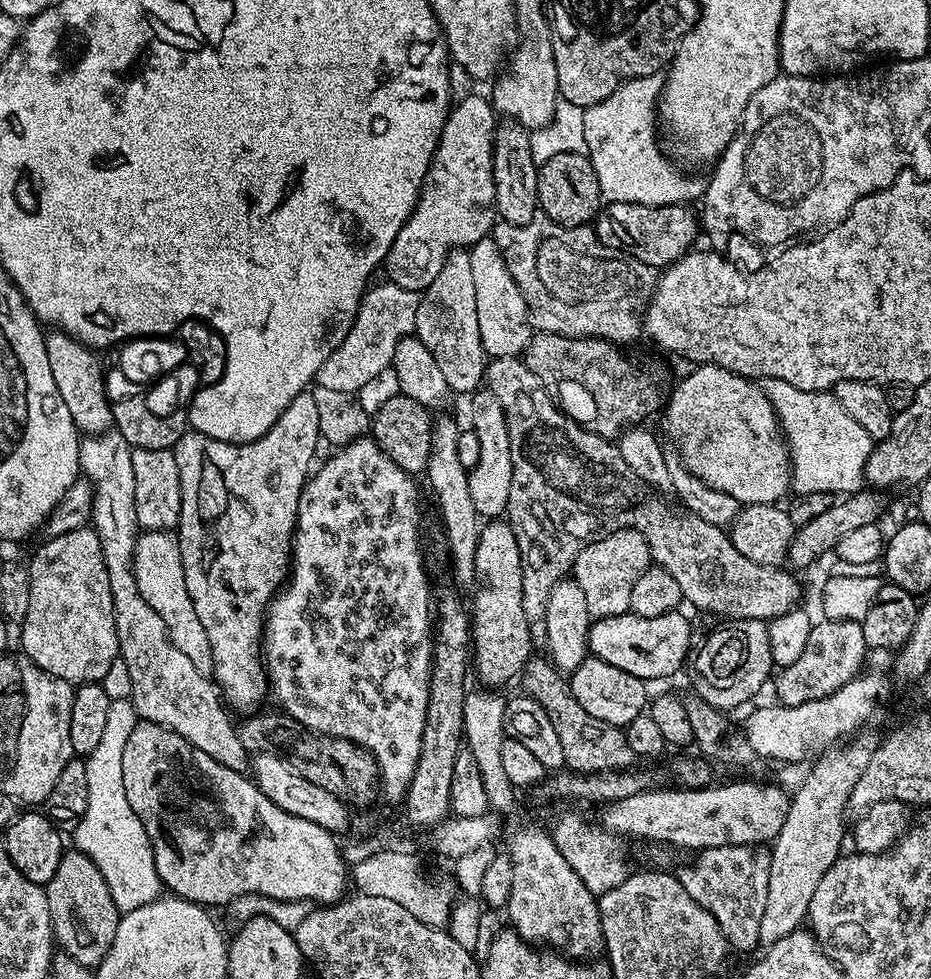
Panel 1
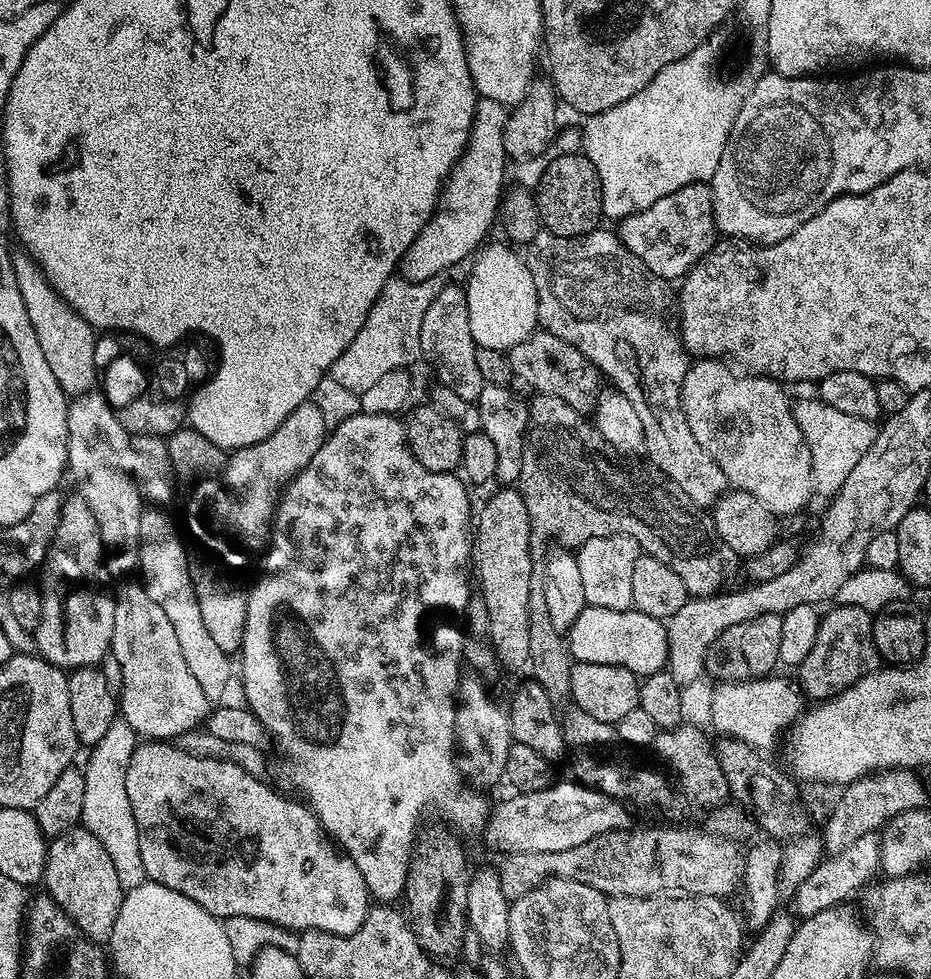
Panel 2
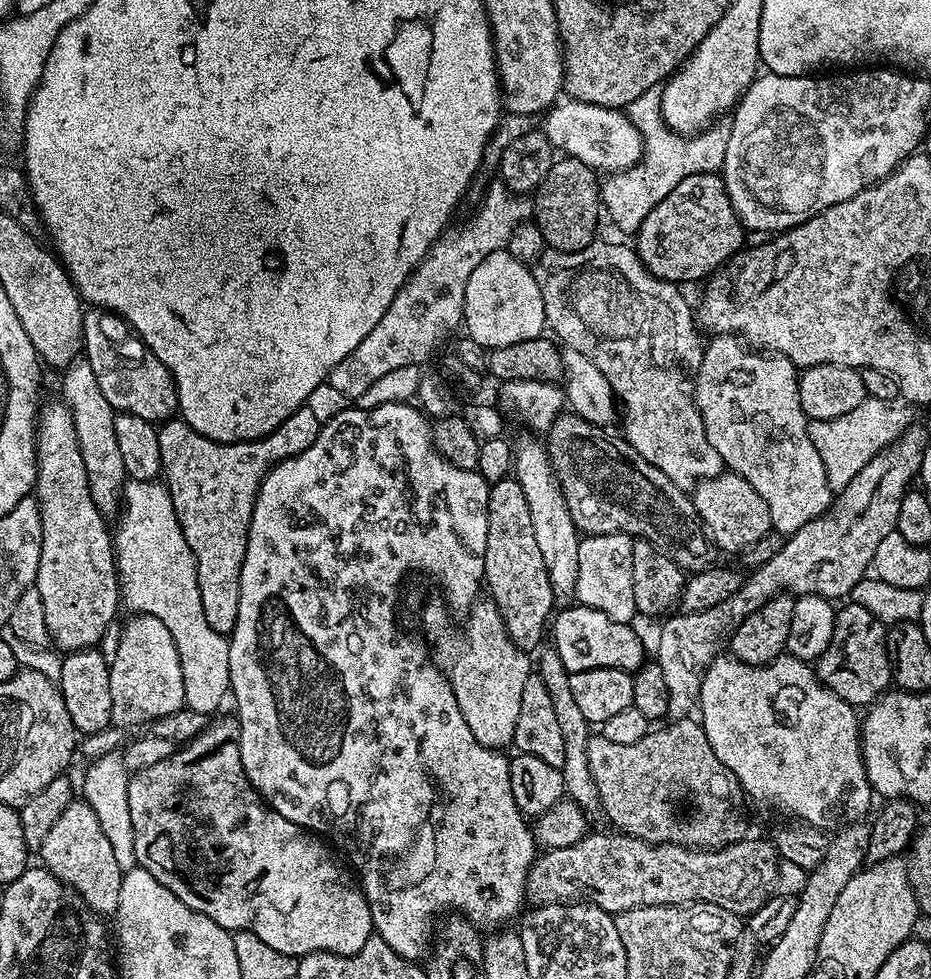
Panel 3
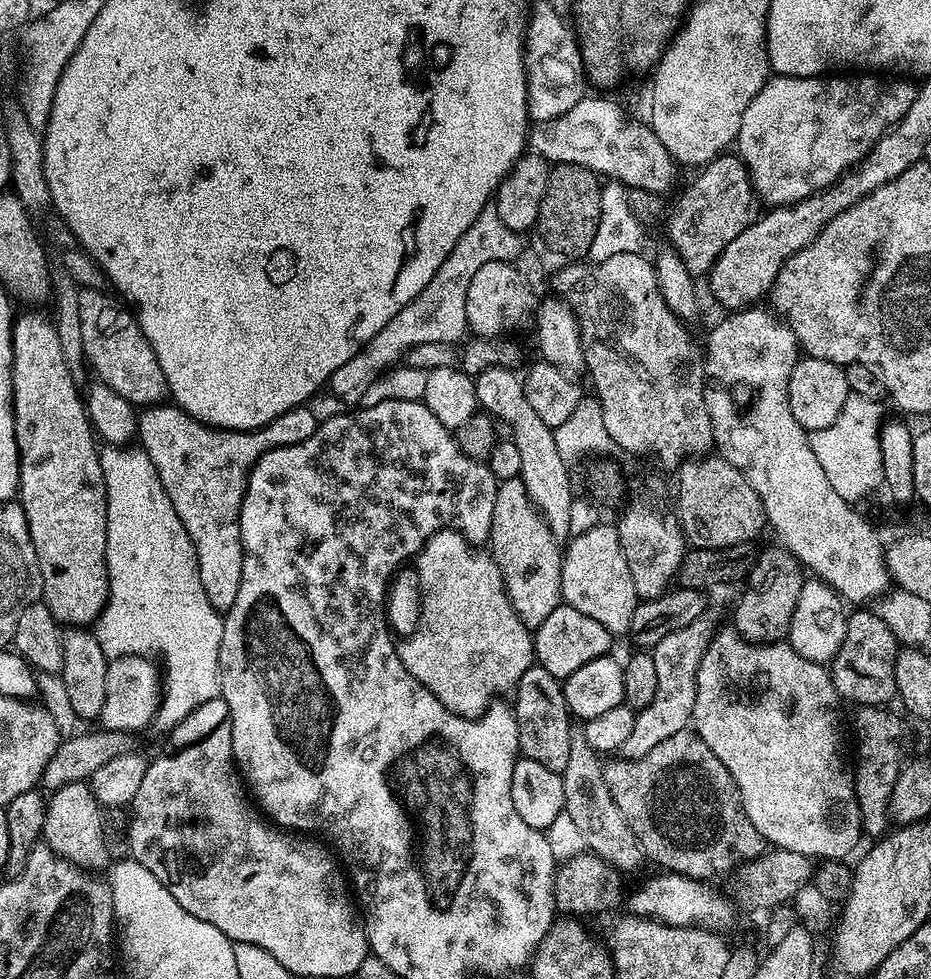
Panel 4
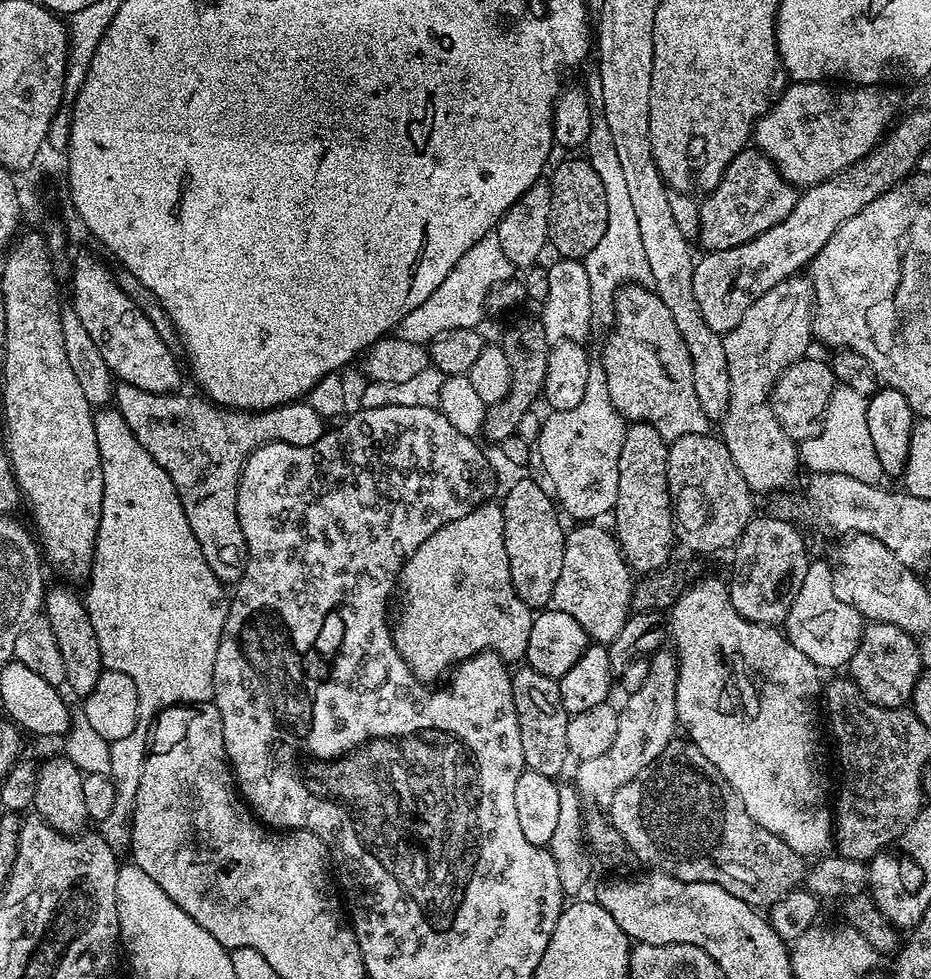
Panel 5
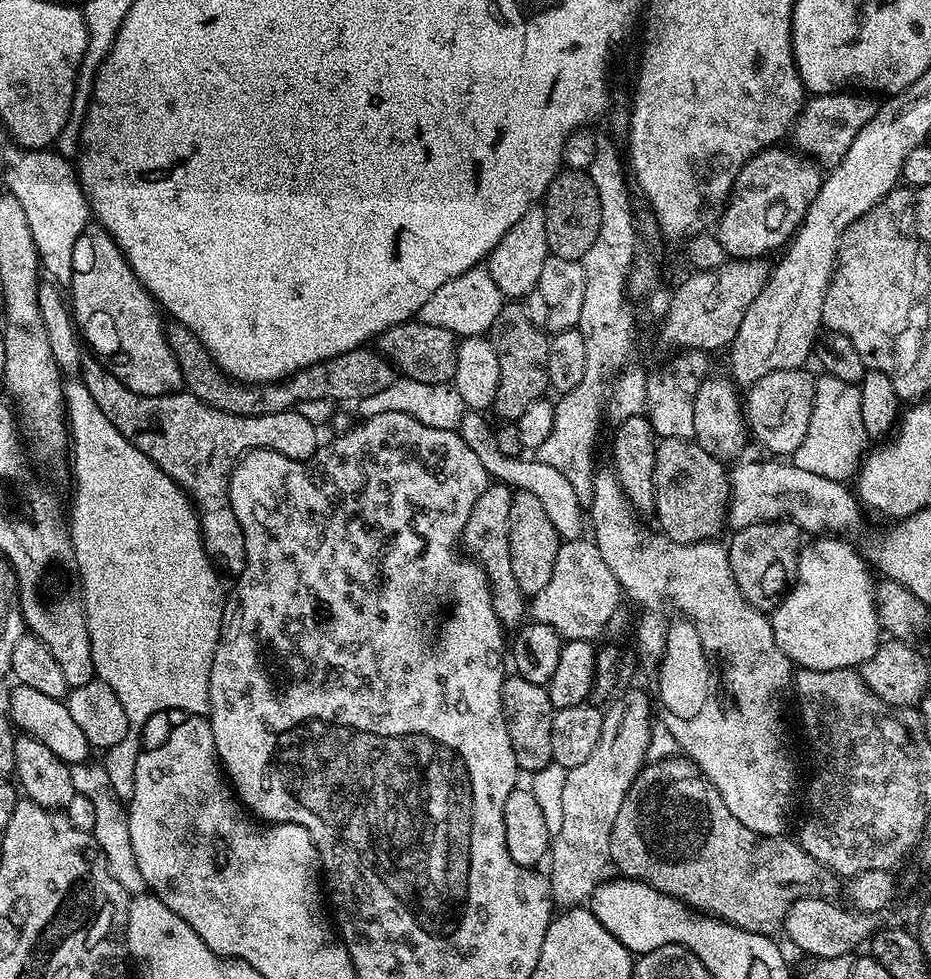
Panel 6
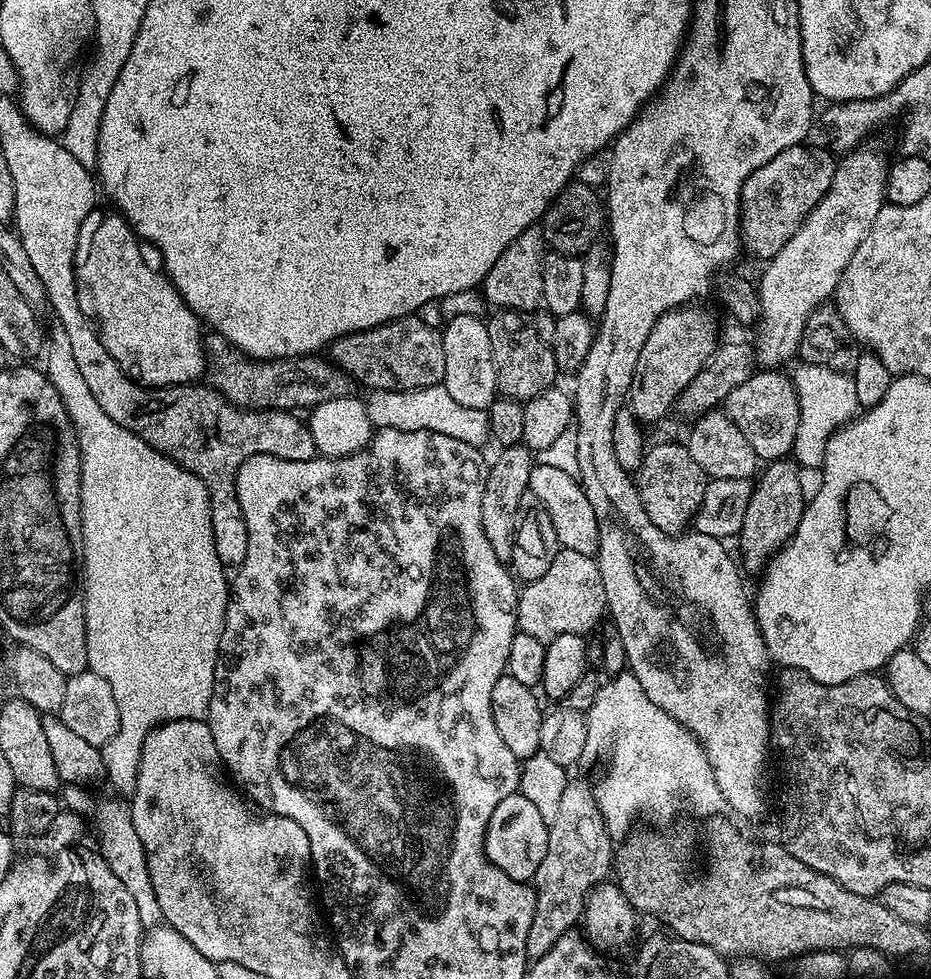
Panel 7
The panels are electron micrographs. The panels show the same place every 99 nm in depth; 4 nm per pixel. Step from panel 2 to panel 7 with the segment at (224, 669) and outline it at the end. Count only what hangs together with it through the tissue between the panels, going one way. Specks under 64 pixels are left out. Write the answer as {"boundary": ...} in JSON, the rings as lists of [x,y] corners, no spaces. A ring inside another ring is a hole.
{"boundary":[[[53,327],[50,332],[50,343],[46,348],[48,381],[58,390],[58,398],[62,398],[62,406],[66,406],[66,414],[76,431],[80,447],[80,538],[82,541],[82,587],[84,590],[84,625],[86,626],[86,654],[88,655],[88,671],[98,674],[98,678],[106,678],[110,682],[110,690],[114,693],[114,702],[118,702],[118,718],[120,725],[110,738],[110,742],[102,749],[102,772],[112,783],[113,793],[121,797],[131,797],[138,782],[138,766],[144,740],[158,724],[167,720],[204,720],[208,714],[210,698],[214,690],[214,674],[216,673],[216,657],[220,655],[220,635],[224,629],[224,615],[228,609],[230,580],[226,575],[224,563],[218,558],[218,550],[214,550],[214,530],[212,529],[212,500],[204,483],[190,470],[174,463],[169,456],[154,450],[138,434],[118,426],[98,402],[94,402],[94,394],[86,386],[82,374],[78,370],[78,362],[70,346],[70,338],[66,338],[63,328]]]}

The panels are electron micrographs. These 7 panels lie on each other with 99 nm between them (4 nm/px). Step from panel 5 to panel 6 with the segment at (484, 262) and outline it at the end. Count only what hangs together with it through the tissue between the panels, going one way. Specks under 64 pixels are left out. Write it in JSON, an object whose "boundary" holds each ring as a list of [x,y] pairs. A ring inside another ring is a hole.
{"boundary":[[[477,266],[440,286],[421,306],[418,318],[426,325],[450,329],[462,338],[485,335],[493,329],[503,305],[504,297],[493,276],[487,267]]]}

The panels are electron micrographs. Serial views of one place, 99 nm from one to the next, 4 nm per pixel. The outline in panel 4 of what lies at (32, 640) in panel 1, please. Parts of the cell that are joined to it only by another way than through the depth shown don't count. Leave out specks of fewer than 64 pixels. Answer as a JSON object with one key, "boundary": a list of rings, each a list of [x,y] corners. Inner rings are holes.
{"boundary":[[[24,312],[12,322],[12,413],[16,419],[16,441],[20,451],[20,490],[18,503],[24,509],[30,536],[34,542],[34,550],[38,554],[38,566],[42,574],[44,591],[43,603],[48,605],[50,614],[54,614],[57,622],[64,626],[92,626],[102,614],[108,601],[108,571],[106,570],[106,482],[102,474],[100,461],[101,449],[96,448],[98,437],[88,418],[85,397],[76,389],[77,377],[68,369],[66,358],[62,354],[62,342],[58,342],[56,325],[40,312]]]}

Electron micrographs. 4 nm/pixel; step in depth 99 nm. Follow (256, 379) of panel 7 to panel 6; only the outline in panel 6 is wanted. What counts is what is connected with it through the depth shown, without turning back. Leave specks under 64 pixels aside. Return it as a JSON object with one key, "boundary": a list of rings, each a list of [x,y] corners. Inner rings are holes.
{"boundary":[[[174,322],[166,328],[168,344],[175,351],[179,369],[183,372],[185,389],[200,401],[221,409],[223,412],[238,414],[244,417],[256,417],[262,414],[286,412],[304,401],[330,398],[335,402],[353,400],[358,402],[370,394],[384,390],[398,378],[392,362],[379,351],[361,346],[346,354],[315,363],[302,371],[296,371],[290,377],[270,383],[250,383],[235,380],[225,374],[213,358],[198,335],[184,325]]]}

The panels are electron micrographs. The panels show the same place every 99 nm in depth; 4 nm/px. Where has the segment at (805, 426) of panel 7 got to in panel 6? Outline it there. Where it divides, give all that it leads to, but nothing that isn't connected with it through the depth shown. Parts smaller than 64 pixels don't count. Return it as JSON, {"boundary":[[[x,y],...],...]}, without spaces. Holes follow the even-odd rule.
{"boundary":[[[827,374],[817,375],[815,382],[816,393],[810,414],[810,426],[806,430],[806,438],[802,438],[802,446],[798,446],[798,450],[792,453],[791,463],[802,470],[810,470],[812,474],[822,474],[824,478],[851,481],[859,473],[870,444],[868,431],[864,429],[862,422],[859,387]]]}

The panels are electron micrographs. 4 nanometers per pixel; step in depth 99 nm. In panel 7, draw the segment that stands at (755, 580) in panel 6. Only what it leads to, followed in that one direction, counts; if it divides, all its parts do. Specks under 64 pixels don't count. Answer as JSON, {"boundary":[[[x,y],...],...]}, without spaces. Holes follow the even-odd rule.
{"boundary":[[[791,459],[773,460],[765,468],[768,469],[765,472],[763,469],[755,481],[738,537],[741,556],[739,559],[742,564],[744,559],[743,567],[748,567],[752,572],[758,571],[759,568],[760,571],[767,569],[772,557],[798,530],[798,522],[802,522],[802,514],[806,507],[806,492],[804,496],[804,488],[800,485],[801,473]]]}

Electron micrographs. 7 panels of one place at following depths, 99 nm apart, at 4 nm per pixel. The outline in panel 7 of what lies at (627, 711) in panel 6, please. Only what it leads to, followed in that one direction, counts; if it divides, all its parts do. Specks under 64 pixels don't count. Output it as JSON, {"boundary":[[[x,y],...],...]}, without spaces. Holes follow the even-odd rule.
{"boundary":[[[570,782],[566,790],[562,790],[562,803],[558,806],[558,818],[548,826],[546,842],[546,858],[542,858],[542,866],[538,866],[534,887],[536,890],[536,913],[530,926],[530,934],[526,934],[526,950],[529,957],[537,958],[546,954],[558,938],[573,931],[574,923],[581,917],[584,902],[589,892],[598,884],[609,879],[614,868],[614,841],[608,835],[602,814],[596,808],[596,793],[584,784]]]}

